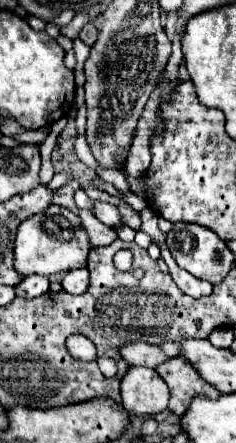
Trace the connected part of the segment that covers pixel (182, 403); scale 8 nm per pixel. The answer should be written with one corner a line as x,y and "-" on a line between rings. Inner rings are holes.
172,358
168,364
160,364
160,368
156,368
156,372
162,376
162,380
170,388
172,396
170,396
168,410
172,414
182,416
186,412
190,400
198,394
208,396
208,398
220,396
220,392
212,384
202,380
200,374
196,372
196,368
184,358

